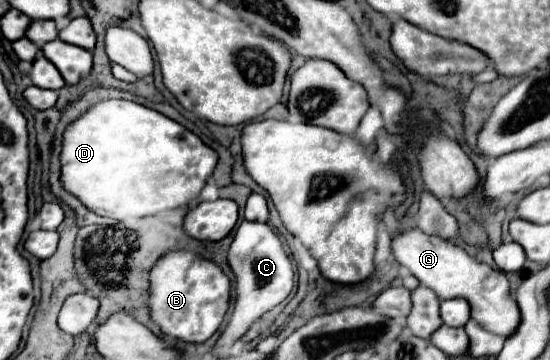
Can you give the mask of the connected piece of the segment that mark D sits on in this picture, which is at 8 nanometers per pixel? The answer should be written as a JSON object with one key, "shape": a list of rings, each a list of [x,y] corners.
{"shape":[[[101,100],[73,120],[61,142],[61,186],[97,216],[141,218],[187,206],[211,176],[217,154],[175,120],[131,100]]]}

